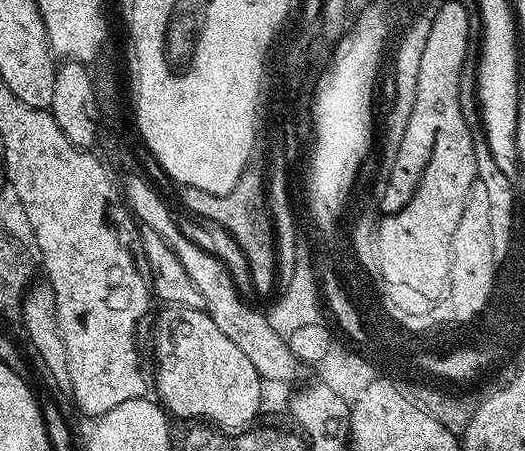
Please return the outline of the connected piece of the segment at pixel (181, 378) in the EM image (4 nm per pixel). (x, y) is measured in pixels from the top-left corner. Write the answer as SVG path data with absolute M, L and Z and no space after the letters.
M177 305L165 310L158 319L158 391L165 410L182 419L203 415L222 429L249 428L262 407L264 380L256 365L220 333L205 310Z

